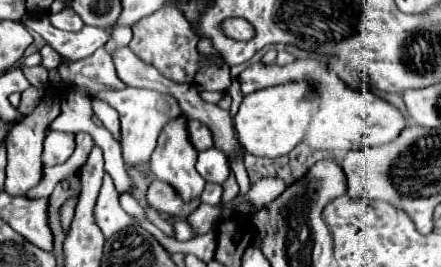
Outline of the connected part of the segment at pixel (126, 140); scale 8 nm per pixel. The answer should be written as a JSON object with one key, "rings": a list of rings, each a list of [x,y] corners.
{"rings":[[[126,88],[120,92],[100,92],[96,94],[96,98],[104,98],[104,102],[114,106],[116,112],[120,114],[120,126],[122,126],[120,146],[122,146],[122,156],[128,168],[138,166],[140,162],[148,162],[152,150],[156,148],[156,140],[164,124],[180,116],[180,106],[176,106],[176,100],[172,96],[160,94],[156,90],[148,90],[148,88]]]}

